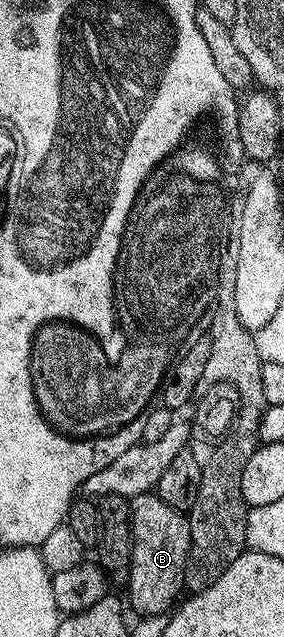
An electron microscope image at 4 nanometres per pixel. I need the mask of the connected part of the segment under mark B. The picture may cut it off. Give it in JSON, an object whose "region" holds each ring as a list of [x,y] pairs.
{"region":[[[155,491],[130,498],[129,504],[133,555],[125,592],[131,596],[136,614],[157,617],[166,614],[166,609],[170,610],[180,600],[179,592],[184,592],[185,567],[191,550],[191,523],[184,510],[169,507]]]}

